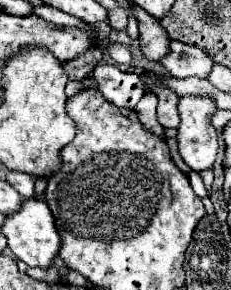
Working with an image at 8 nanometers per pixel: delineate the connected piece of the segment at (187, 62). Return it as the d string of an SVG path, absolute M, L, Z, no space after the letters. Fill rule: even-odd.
M170 41L170 53L160 61L172 77L200 77L206 79L214 61L198 47L190 47L180 41Z

